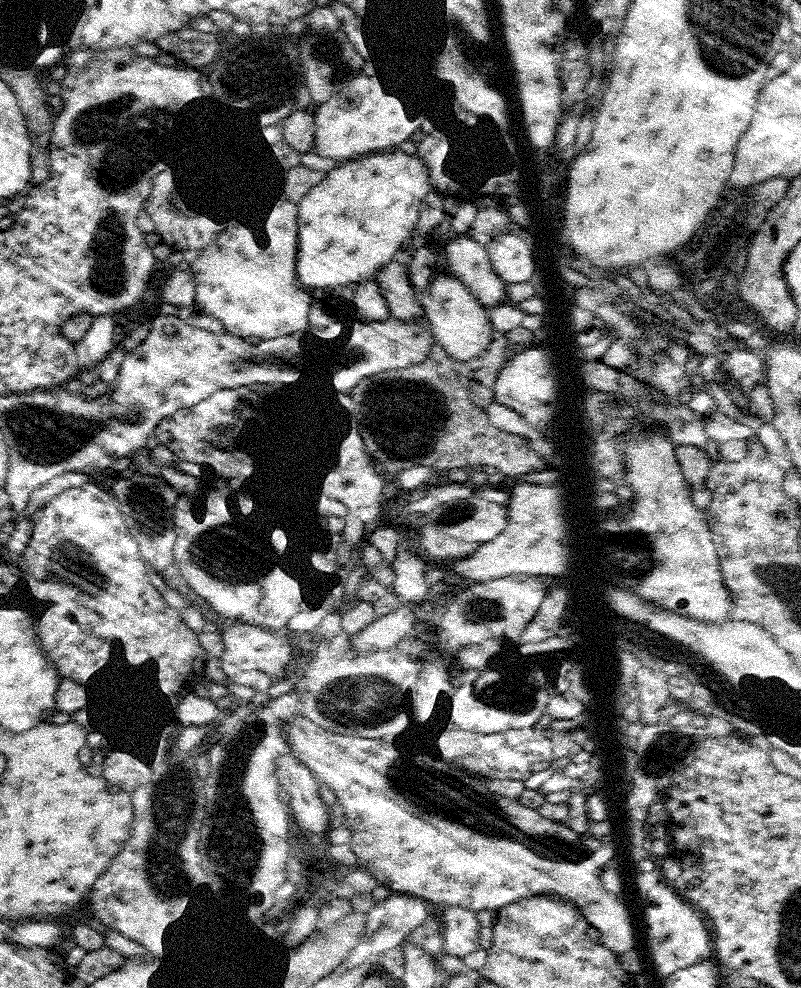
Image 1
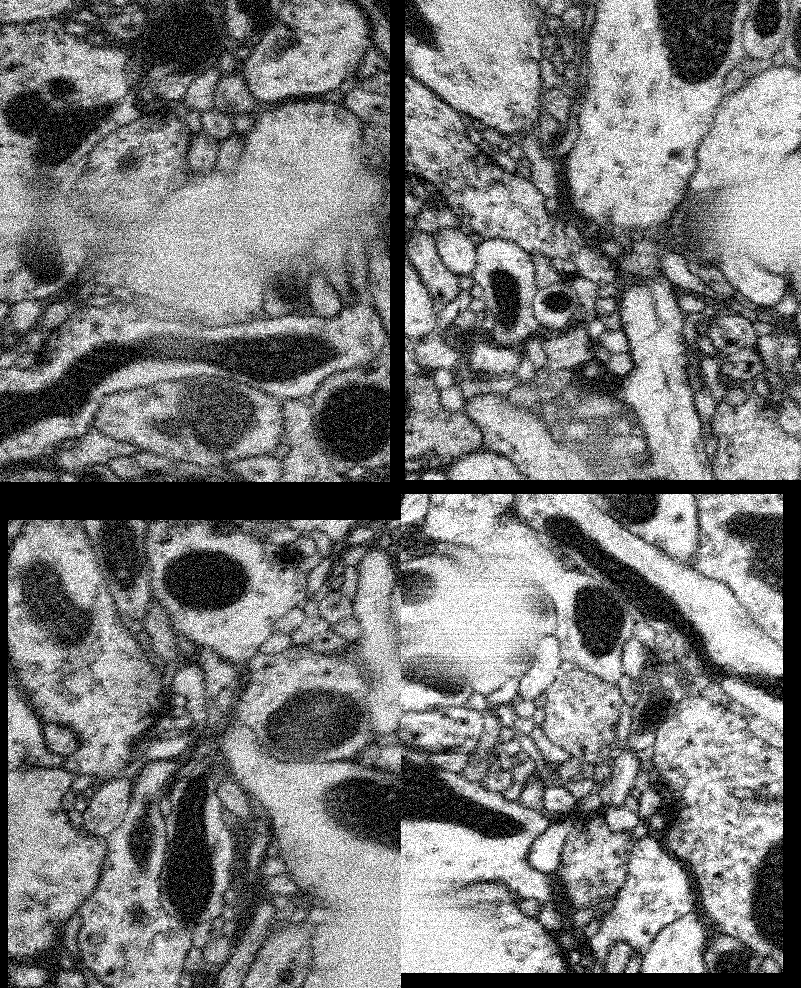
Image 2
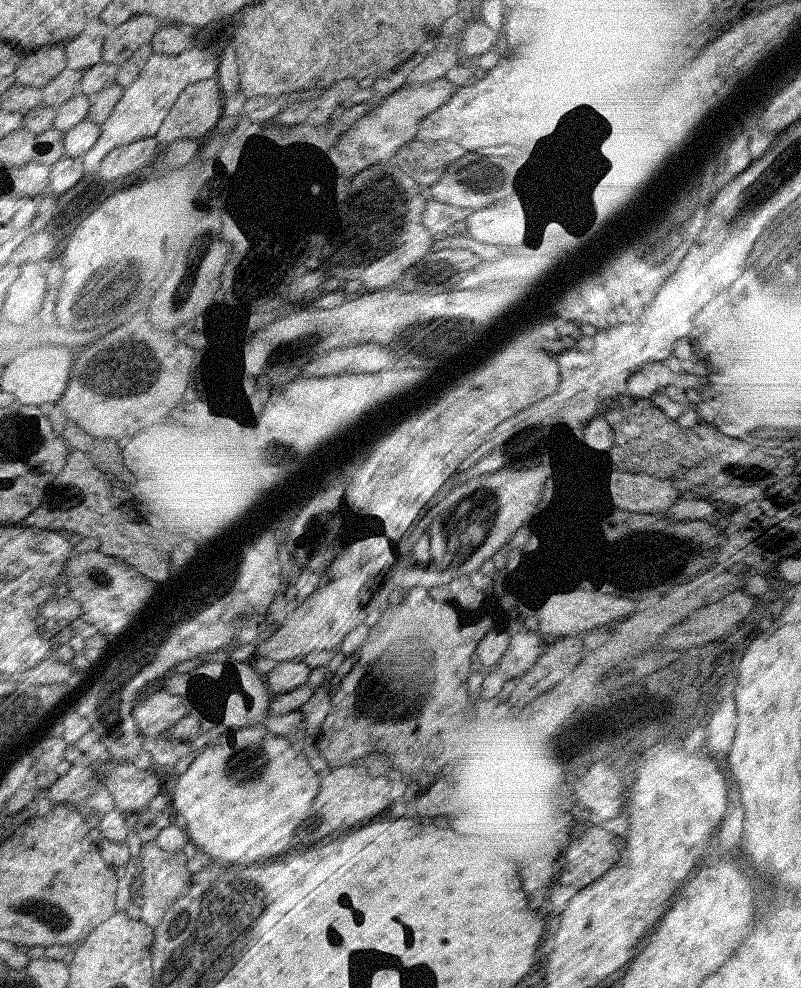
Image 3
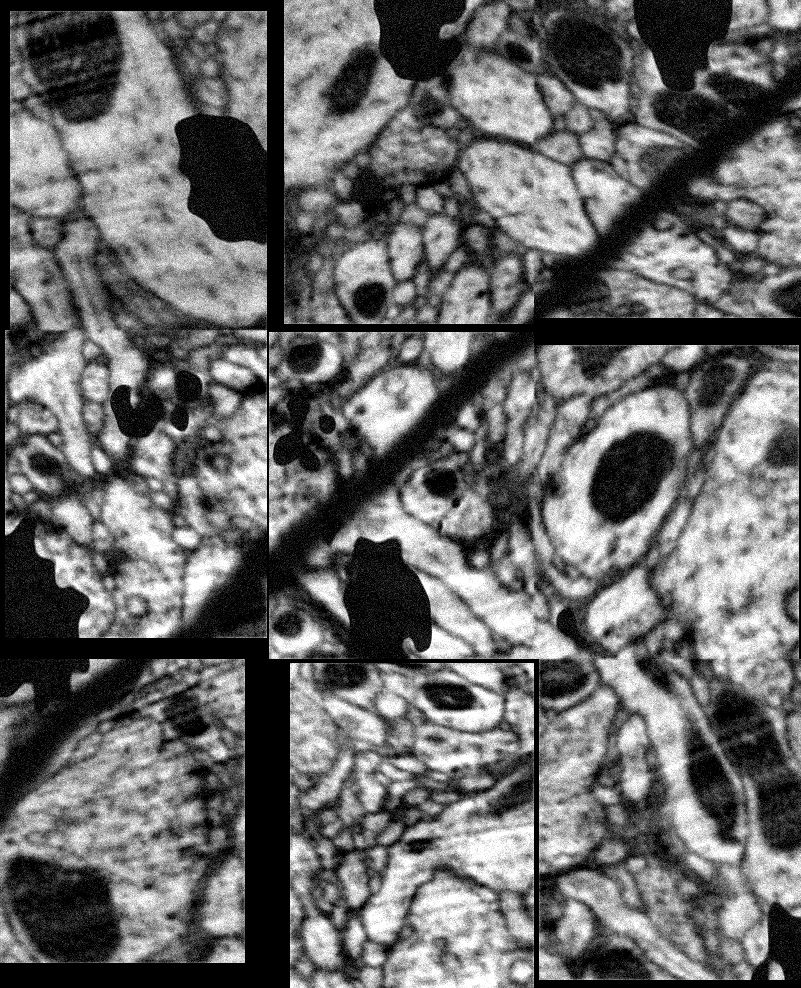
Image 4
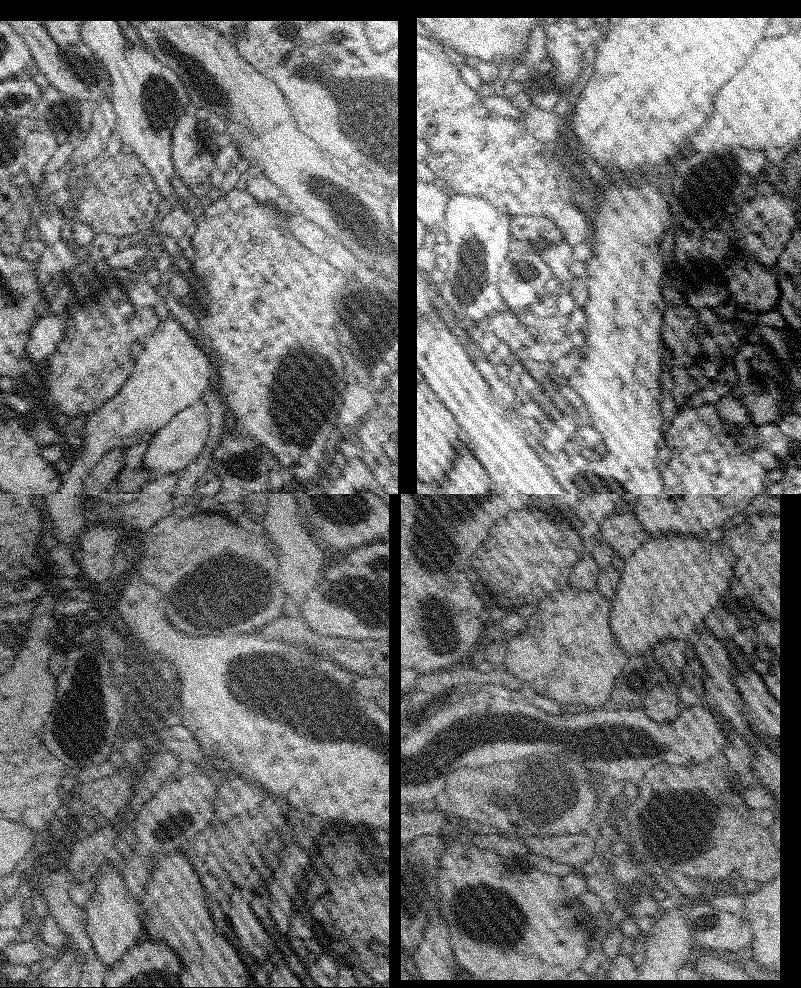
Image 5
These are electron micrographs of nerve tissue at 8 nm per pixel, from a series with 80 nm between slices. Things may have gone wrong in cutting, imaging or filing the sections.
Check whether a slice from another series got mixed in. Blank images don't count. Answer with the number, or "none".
3

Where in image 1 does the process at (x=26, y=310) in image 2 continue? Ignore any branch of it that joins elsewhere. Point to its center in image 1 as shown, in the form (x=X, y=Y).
(x=92, y=349)

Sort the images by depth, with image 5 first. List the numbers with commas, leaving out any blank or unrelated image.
5, 2, 1, 4

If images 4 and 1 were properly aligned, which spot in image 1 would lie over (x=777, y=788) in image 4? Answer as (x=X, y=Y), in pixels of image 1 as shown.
(x=164, y=856)

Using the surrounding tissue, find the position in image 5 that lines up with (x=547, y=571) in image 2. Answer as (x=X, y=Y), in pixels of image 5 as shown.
(x=114, y=48)

